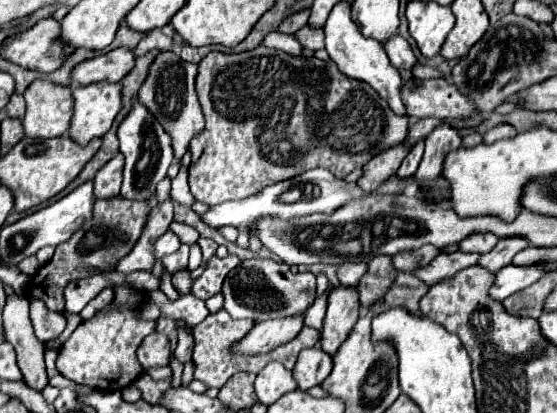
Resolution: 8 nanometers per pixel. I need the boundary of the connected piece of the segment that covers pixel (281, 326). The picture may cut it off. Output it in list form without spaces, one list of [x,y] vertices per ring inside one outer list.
[[[304,316],[300,318],[282,318],[282,320],[266,320],[262,324],[256,324],[242,340],[234,344],[236,354],[262,354],[270,352],[292,338],[302,330],[304,326]]]

